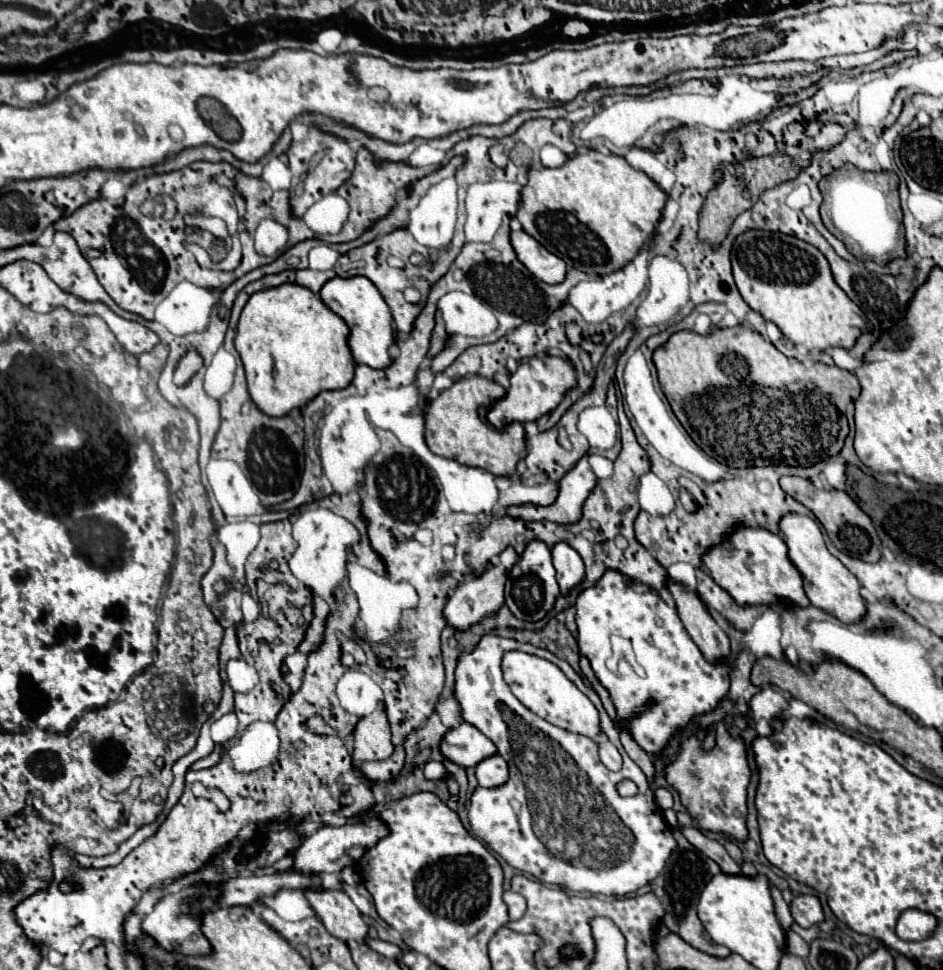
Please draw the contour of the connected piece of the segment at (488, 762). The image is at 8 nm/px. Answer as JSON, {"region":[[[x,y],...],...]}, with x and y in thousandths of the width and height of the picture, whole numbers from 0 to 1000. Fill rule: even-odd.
{"region":[[[527,776],[527,778],[512,782],[504,791],[504,799],[506,799],[510,811],[527,811],[527,809],[533,809],[538,805],[540,795],[538,795],[536,782]]]}

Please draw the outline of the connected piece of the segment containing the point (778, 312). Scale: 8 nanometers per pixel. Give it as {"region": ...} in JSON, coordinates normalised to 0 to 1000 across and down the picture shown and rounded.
{"region":[[[807,236],[790,238],[777,251],[775,273],[777,273],[777,286],[782,298],[786,306],[792,310],[792,314],[803,323],[807,323],[809,329],[820,331],[832,343],[832,347],[837,347],[843,356],[852,356],[856,360],[869,360],[869,362],[877,358],[902,360],[907,349],[917,341],[915,321],[911,321],[911,316],[902,312],[902,308],[894,302],[894,298],[883,290],[875,263],[866,255],[845,244],[826,238],[807,238]]]}

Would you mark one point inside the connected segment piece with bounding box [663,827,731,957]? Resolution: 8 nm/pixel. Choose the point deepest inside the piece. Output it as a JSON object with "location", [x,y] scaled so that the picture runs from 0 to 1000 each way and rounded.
{"location":[730,898]}

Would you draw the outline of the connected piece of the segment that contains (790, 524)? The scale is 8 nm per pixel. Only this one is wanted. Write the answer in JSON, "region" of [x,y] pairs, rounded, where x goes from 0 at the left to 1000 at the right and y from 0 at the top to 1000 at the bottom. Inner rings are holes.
{"region":[[[835,529],[826,537],[826,547],[832,552],[837,576],[845,585],[845,589],[849,591],[852,607],[854,607],[854,613],[858,615],[860,624],[879,630],[881,634],[885,634],[894,642],[905,642],[905,640],[913,638],[917,634],[917,620],[911,613],[913,601],[907,593],[900,591],[900,587],[888,574],[883,574],[877,568],[869,541],[854,531]]]}

